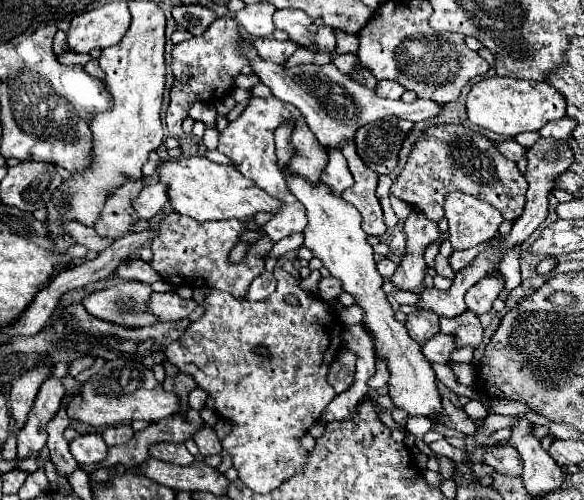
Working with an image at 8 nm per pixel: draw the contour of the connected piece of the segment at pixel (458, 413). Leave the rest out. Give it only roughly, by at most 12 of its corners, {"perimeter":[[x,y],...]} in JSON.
{"perimeter":[[443,398],[445,414],[431,418],[465,436],[477,434],[477,424]]}

